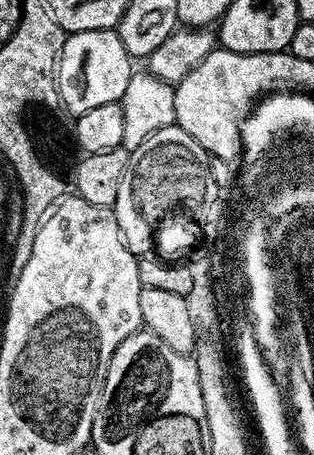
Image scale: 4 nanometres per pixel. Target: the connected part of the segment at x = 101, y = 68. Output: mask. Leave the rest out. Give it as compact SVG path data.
M115 29L68 34L57 63L57 90L64 109L77 118L101 104L121 101L134 73L133 59Z

